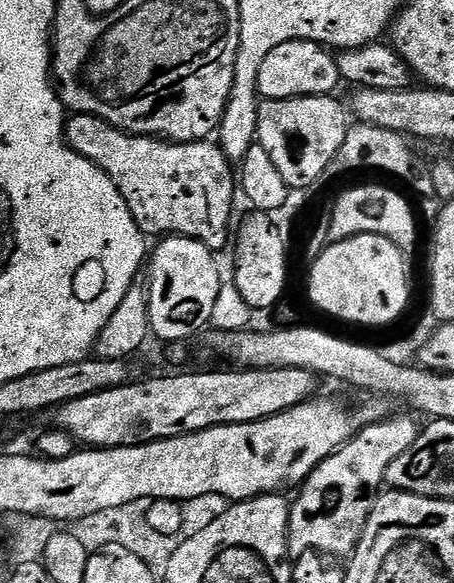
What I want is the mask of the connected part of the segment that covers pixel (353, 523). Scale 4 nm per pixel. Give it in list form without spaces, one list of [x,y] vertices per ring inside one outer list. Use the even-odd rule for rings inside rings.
[[[407,415],[396,419],[383,417],[360,427],[354,439],[321,461],[313,474],[303,480],[298,488],[299,496],[290,504],[289,547],[292,552],[322,551],[328,557],[355,554],[371,505],[384,486],[389,465],[393,465],[419,436],[420,424],[415,424],[410,419],[412,416]]]

